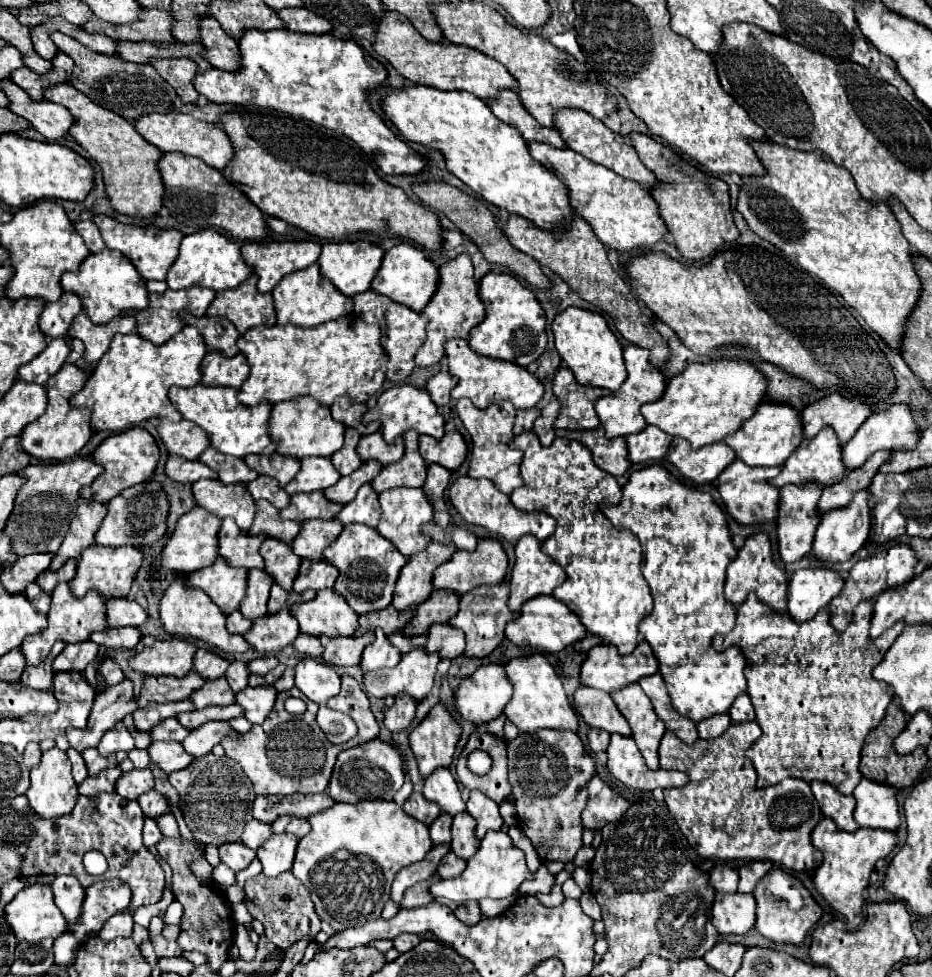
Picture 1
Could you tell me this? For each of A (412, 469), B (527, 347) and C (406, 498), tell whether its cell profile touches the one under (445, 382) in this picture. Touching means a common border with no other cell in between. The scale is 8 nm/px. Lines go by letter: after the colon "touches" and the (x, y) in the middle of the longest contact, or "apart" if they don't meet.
A: apart
B: apart
C: apart

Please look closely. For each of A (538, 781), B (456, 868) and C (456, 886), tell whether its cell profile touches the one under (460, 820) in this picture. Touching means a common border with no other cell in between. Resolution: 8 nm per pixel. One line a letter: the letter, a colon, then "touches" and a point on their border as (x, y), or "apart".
A: apart
B: touches (458, 855)
C: touches (476, 850)

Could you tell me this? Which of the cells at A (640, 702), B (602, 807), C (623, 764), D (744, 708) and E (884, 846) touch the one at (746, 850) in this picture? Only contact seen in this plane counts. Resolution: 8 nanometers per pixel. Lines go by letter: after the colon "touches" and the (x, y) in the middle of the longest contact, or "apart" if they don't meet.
A: touches (658, 748)
B: apart
C: touches (676, 770)
D: touches (744, 721)
E: touches (815, 846)

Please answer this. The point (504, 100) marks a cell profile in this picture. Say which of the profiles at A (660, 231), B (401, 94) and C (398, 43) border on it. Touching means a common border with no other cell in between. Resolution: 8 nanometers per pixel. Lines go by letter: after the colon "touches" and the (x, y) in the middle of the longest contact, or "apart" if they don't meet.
A: touches (546, 143)
B: touches (505, 122)
C: touches (501, 90)

